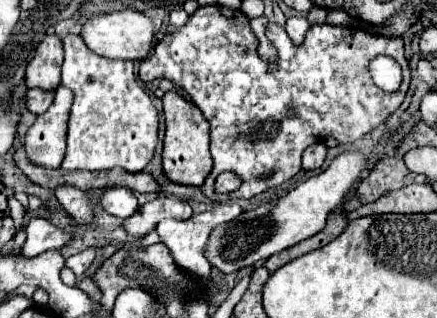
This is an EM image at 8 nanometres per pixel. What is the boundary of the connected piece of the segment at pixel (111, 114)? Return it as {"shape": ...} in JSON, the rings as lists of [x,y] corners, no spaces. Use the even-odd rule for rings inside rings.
{"shape":[[[67,34],[63,38],[63,50],[65,50],[65,62],[63,62],[63,72],[61,72],[61,84],[73,92],[73,106],[71,106],[71,114],[69,114],[67,154],[65,154],[65,160],[61,166],[65,170],[77,170],[77,164],[79,164],[79,168],[91,170],[91,168],[87,168],[91,164],[77,162],[77,160],[95,160],[97,152],[91,152],[91,148],[99,148],[99,160],[101,160],[101,156],[103,156],[103,160],[107,160],[111,154],[111,160],[115,158],[117,166],[125,164],[127,172],[141,172],[151,162],[151,158],[155,154],[159,116],[157,116],[157,108],[153,106],[147,92],[135,80],[133,62],[97,56],[95,52],[91,52],[85,46],[83,38],[77,34]]]}

